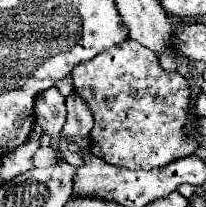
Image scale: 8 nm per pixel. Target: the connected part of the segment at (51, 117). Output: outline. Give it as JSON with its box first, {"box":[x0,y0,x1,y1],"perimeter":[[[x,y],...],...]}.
{"box":[34,87,66,151],"perimeter":[[[56,87],[46,89],[44,93],[40,93],[36,97],[34,115],[36,115],[36,123],[42,125],[44,133],[50,135],[50,139],[52,139],[50,147],[58,151],[60,133],[62,133],[62,127],[66,121],[66,107],[64,107],[64,97],[58,93]]]}

